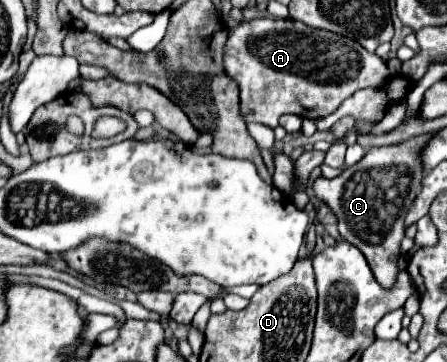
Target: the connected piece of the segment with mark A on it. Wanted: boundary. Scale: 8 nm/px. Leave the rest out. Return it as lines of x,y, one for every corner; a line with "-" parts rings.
271,17
241,21
229,29
223,67
241,89
245,121
267,127
277,127
279,117
285,113
297,113
307,119
327,117
355,91
385,85
391,75
383,59
353,39
307,27
301,21

